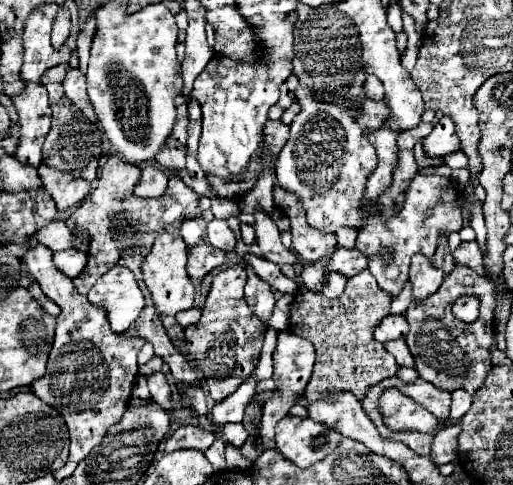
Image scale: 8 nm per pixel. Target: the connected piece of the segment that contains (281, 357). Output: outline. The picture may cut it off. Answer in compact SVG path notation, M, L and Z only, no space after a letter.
M282 330L278 332L278 344L272 357L274 362L272 378L276 382L276 394L262 406L262 418L258 430L258 438L264 448L274 448L274 426L278 424L280 418L288 414L290 406L296 402L296 396L300 396L305 391L314 366L314 346L312 342L306 342L304 338L292 334L290 330Z

